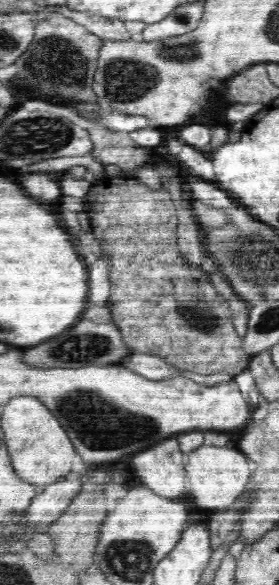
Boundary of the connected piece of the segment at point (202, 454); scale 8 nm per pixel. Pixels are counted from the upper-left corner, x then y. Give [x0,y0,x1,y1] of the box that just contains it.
[185,446,251,508]

